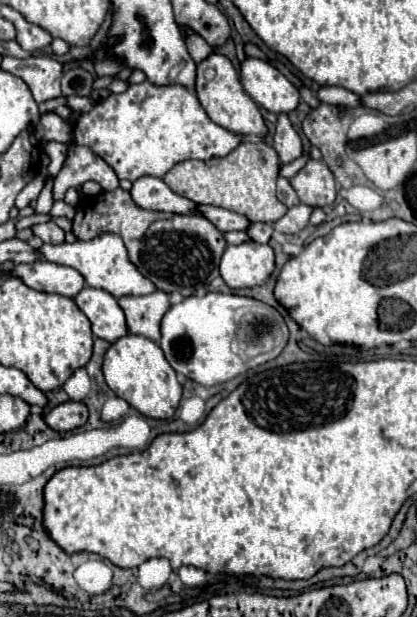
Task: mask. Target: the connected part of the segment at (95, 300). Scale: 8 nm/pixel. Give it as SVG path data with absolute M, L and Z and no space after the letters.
M84 287L74 297L74 301L78 309L90 319L92 333L96 337L114 343L116 339L128 333L124 313L118 307L118 301L110 293L94 287Z

